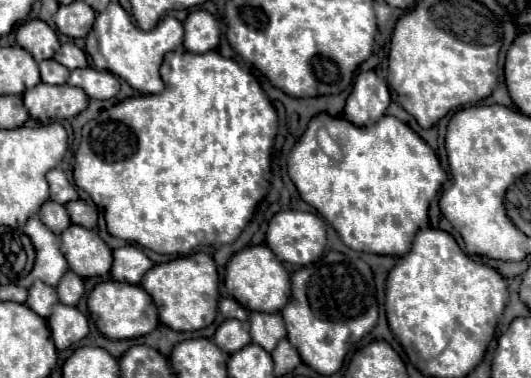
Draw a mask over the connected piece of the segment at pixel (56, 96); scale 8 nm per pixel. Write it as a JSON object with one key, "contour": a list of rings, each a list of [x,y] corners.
{"contour":[[[37,84],[23,94],[23,104],[31,118],[41,124],[51,120],[67,120],[81,114],[87,108],[87,94],[73,86],[49,86]]]}

